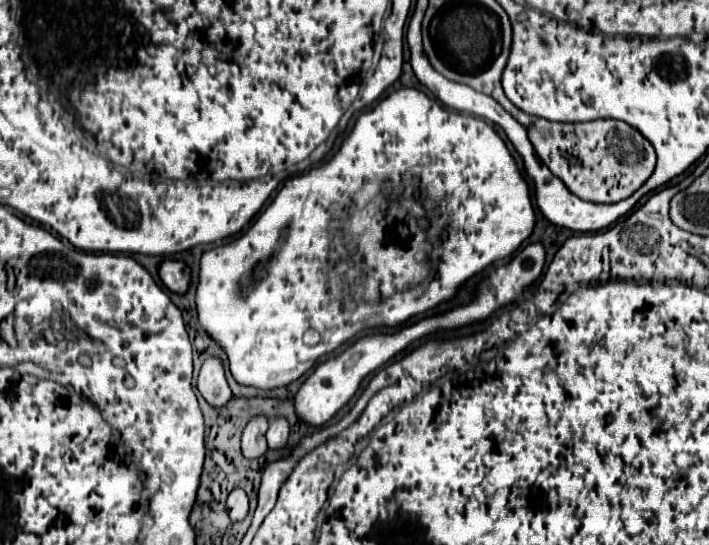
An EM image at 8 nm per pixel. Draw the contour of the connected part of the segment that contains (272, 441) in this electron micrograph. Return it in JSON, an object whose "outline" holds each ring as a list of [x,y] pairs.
{"outline":[[[283,416],[273,418],[271,424],[269,424],[269,430],[267,430],[269,448],[281,448],[281,446],[285,446],[287,436],[289,436],[289,422],[287,422],[287,418],[283,418]]]}

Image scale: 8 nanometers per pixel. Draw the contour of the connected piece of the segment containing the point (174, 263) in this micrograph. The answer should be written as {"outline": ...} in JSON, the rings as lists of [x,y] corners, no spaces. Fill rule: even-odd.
{"outline":[[[165,260],[159,266],[161,282],[175,294],[187,294],[191,286],[191,268],[181,260]]]}

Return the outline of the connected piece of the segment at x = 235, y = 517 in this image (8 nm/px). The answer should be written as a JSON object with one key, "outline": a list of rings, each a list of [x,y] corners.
{"outline":[[[235,488],[229,496],[227,496],[227,510],[229,510],[229,518],[231,522],[239,522],[247,516],[249,510],[249,500],[247,494],[241,488]]]}

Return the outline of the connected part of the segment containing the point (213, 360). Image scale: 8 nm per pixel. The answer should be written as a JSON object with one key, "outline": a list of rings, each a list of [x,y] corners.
{"outline":[[[211,356],[203,362],[197,378],[197,388],[203,398],[215,408],[223,406],[231,398],[231,388],[225,380],[225,366],[219,356]]]}

